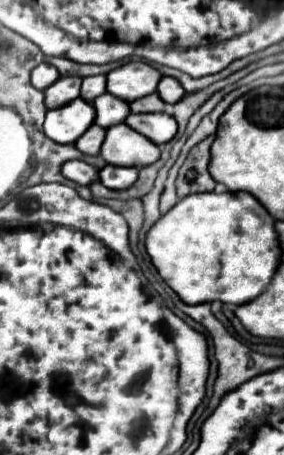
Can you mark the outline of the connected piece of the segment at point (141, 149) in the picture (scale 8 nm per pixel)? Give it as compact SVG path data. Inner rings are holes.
M117 124L107 130L101 156L113 166L135 166L143 168L159 160L159 146L135 132L127 124Z

